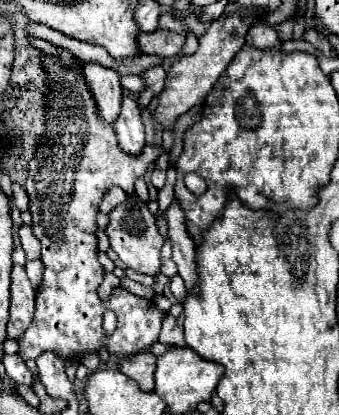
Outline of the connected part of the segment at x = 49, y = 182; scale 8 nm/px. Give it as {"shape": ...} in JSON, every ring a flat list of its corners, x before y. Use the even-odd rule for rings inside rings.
{"shape":[[58,47,58,55,46,55,42,53,42,67,46,73,46,87,48,93,44,97,44,109,46,109,46,131,44,131,44,141,38,145,34,157,28,163,28,179,26,179,26,193,30,197,30,213,32,213,32,227,34,235,42,243,42,263,46,265,42,285,36,291,36,315,32,325,28,327,26,335,18,339,20,351,18,355,28,361,36,359,44,351,56,351,64,359,70,357,82,357,88,351,98,351,100,347,108,347,112,355,132,355,140,351,148,351,160,335,162,321,166,313,162,313,154,301,142,299,122,287,112,289,110,299,102,301,98,297,98,285,102,283,104,269,98,263,98,249,96,249,96,215,98,215,98,205,104,197,104,193,118,185,126,193,134,191,134,181,146,173,146,169,158,159,162,153,160,147,146,145,138,155,128,155,120,151,116,133,112,125,104,123,98,117,98,105,94,101,94,95,86,83,86,77,82,69,74,63,76,57],[106,311,116,313,116,331,112,335,106,335,102,329,102,319]]}

